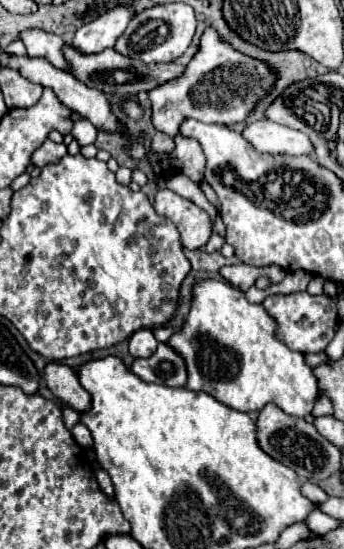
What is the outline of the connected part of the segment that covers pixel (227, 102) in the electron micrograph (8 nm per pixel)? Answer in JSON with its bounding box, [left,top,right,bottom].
[149,27,279,137]

